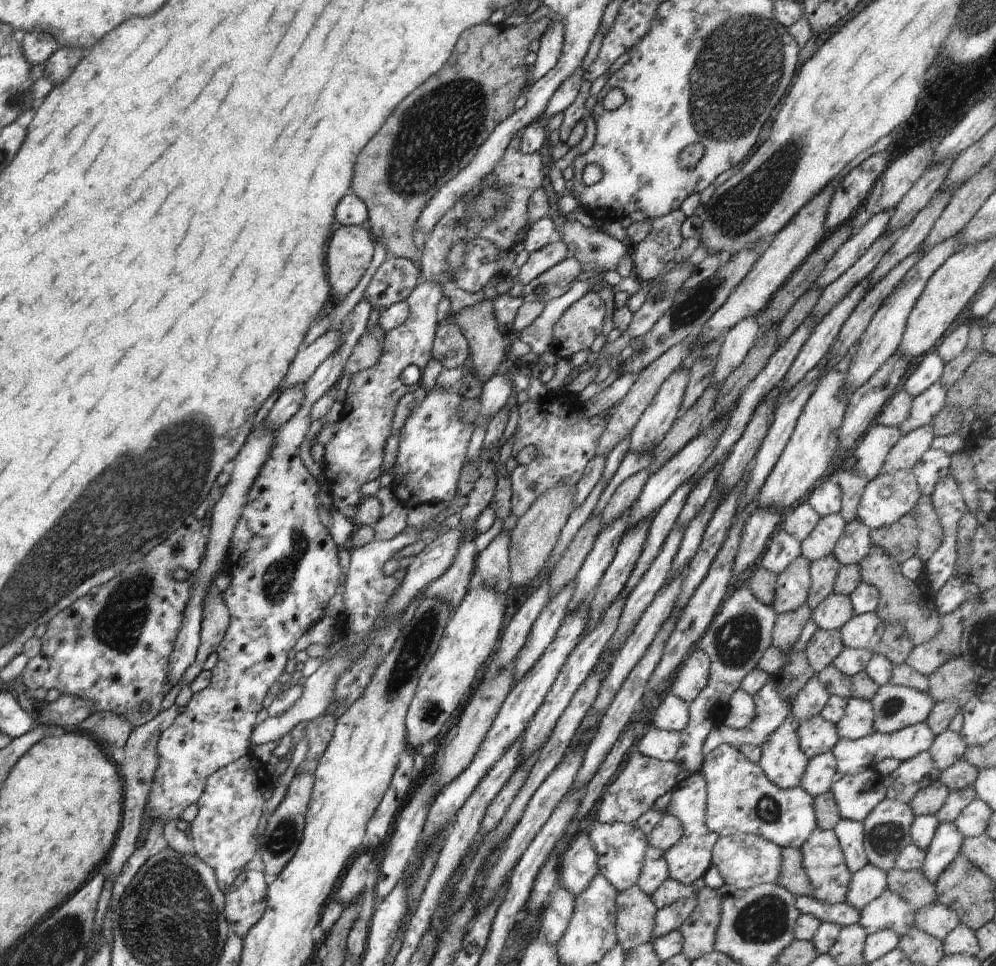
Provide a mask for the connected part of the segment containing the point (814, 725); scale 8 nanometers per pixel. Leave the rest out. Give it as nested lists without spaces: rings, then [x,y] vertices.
[[[822,716],[800,721],[796,732],[800,750],[809,760],[831,752],[840,739],[837,726],[832,722],[824,721]]]

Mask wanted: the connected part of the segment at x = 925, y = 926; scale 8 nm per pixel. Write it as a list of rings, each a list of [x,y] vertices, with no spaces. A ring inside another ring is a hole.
[[[934,902],[915,914],[915,927],[940,941],[944,941],[961,923],[946,906]]]

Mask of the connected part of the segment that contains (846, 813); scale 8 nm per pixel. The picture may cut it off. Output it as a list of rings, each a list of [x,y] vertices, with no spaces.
[[[876,769],[841,776],[831,787],[843,819],[863,822],[882,800],[887,799],[883,778]]]

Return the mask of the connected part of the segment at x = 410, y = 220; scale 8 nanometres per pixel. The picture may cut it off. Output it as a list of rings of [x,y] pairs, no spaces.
[[[542,17],[532,23],[525,22],[517,26],[505,23],[482,24],[460,34],[456,48],[444,68],[422,86],[418,86],[408,98],[404,98],[404,102],[400,102],[400,106],[396,106],[396,110],[390,114],[384,128],[380,128],[372,142],[364,146],[354,166],[352,188],[367,207],[367,229],[375,242],[380,242],[386,248],[389,257],[408,258],[420,268],[421,251],[416,250],[413,241],[418,216],[427,208],[432,198],[472,162],[477,148],[486,141],[494,128],[514,114],[514,102],[525,94],[530,82],[531,68],[525,60],[529,53],[528,46],[530,42],[540,40],[546,32],[549,20],[549,17]]]

